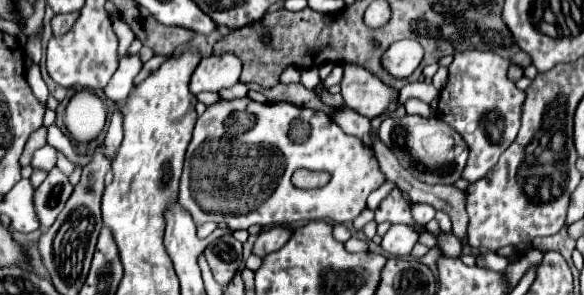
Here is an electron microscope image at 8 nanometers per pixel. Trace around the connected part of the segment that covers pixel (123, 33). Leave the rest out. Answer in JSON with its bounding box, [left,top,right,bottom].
[113,21,135,59]

